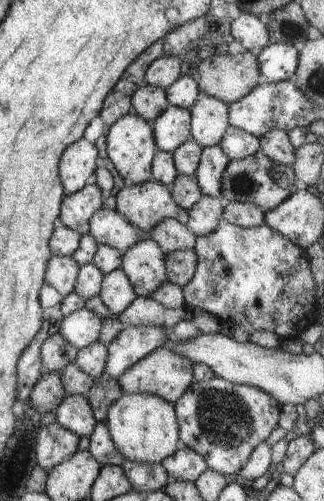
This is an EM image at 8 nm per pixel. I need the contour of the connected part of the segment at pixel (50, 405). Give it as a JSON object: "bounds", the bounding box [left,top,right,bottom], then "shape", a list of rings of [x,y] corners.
{"bounds":[30,371,66,415],"shape":[[[45,371],[43,377],[33,386],[30,403],[41,415],[56,410],[66,395],[58,371]]]}

